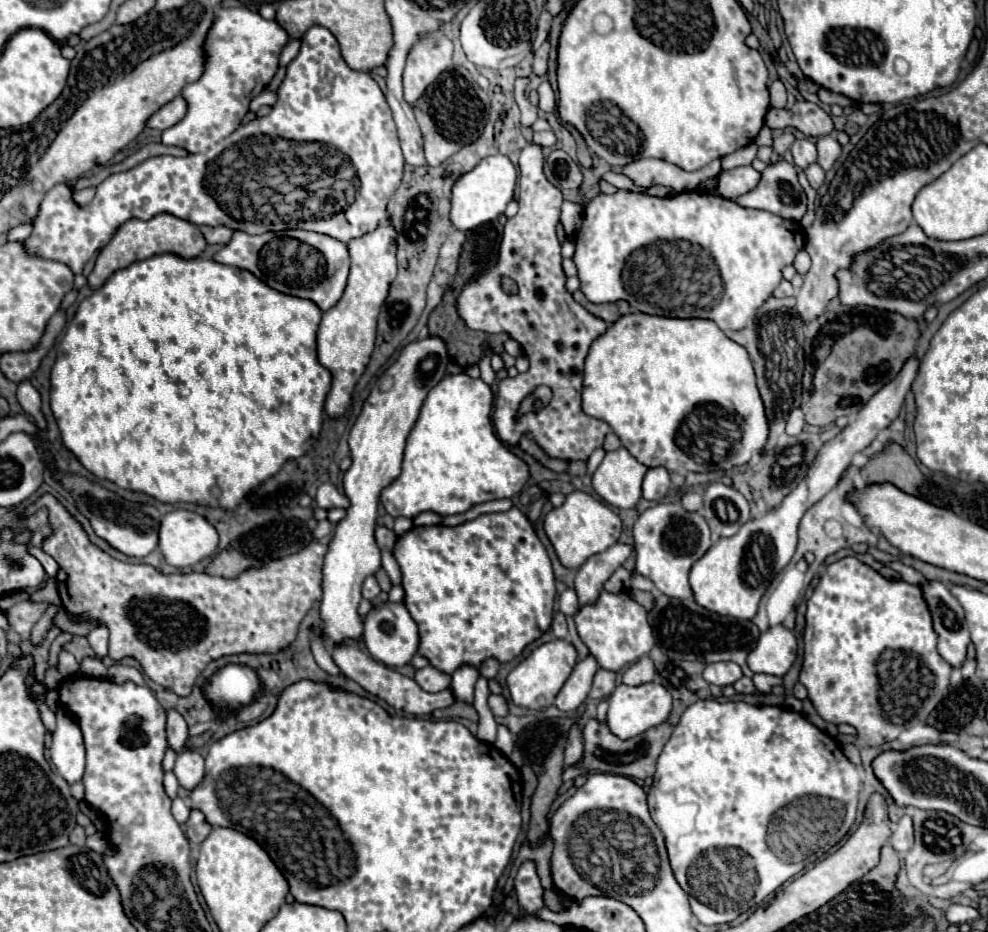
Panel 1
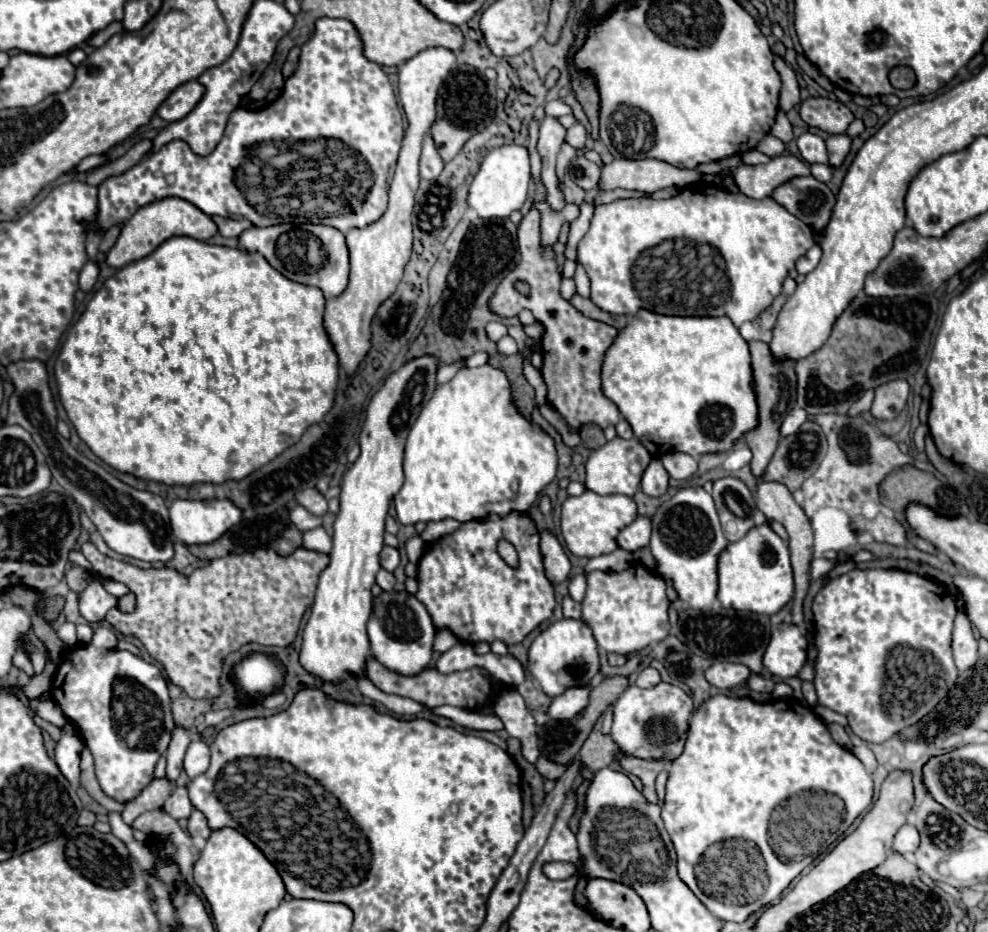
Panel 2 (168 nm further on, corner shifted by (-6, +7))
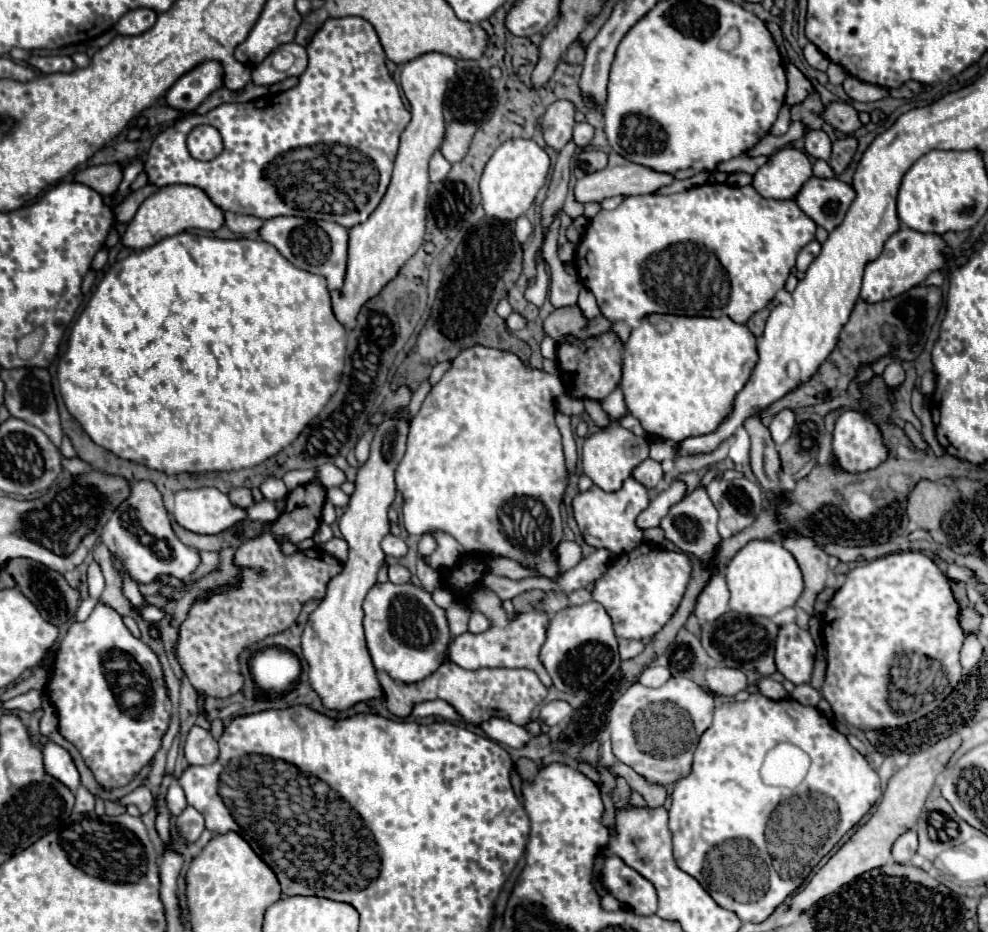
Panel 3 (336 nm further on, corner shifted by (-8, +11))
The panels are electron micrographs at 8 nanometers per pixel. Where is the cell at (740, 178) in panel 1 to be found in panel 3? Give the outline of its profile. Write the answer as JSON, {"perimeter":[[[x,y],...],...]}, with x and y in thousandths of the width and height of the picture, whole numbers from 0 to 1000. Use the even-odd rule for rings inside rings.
{"perimeter":[[[790,159],[778,167],[776,176],[762,187],[760,200],[772,212],[805,212],[815,193],[821,191],[821,174],[815,163]]]}

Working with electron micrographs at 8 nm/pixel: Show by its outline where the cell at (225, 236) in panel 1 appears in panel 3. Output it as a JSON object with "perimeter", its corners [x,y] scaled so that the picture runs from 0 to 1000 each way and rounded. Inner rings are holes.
{"perimeter":[[[228,227],[228,242],[238,251],[252,251],[266,242],[266,236],[258,232],[244,232],[238,227]]]}

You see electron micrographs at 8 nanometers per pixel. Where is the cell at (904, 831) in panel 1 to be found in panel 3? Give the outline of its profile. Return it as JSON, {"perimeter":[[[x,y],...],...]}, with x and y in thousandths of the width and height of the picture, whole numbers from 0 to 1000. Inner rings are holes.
{"perimeter":[[[916,893],[914,897],[910,897],[910,901],[906,901],[904,906],[904,921],[906,925],[912,927],[920,927],[922,918],[928,914],[928,893]]]}

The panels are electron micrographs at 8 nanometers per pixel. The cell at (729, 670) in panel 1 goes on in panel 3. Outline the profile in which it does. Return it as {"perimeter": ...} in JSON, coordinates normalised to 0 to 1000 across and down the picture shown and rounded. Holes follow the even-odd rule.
{"perimeter":[[[718,717],[714,727],[716,736],[732,747],[744,747],[748,740],[756,738],[756,727],[746,717]]]}

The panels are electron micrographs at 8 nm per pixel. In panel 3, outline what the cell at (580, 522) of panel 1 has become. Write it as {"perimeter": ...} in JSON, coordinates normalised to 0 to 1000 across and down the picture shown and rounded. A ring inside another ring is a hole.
{"perimeter":[[[635,513],[627,528],[610,528],[598,521],[594,528],[586,528],[580,539],[580,556],[592,577],[600,588],[614,588],[620,594],[631,594],[643,590],[651,582],[651,571],[643,564],[643,556],[657,543],[657,526],[643,513]]]}

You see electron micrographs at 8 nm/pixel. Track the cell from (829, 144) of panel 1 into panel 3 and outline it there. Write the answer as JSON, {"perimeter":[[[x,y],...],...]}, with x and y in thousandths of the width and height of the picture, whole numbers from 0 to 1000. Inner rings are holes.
{"perimeter":[[[865,146],[849,148],[849,150],[843,155],[843,165],[841,165],[839,178],[843,180],[845,187],[851,187],[851,185],[857,180],[857,176],[861,174],[865,161],[867,161],[867,148],[865,148]]]}

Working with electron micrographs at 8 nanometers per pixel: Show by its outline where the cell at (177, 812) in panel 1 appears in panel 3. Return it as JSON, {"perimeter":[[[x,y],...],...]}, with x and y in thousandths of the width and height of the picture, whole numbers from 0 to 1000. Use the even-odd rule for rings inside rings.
{"perimeter":[[[173,841],[171,848],[169,848],[169,867],[175,876],[181,876],[187,867],[189,867],[189,856],[187,856],[187,850],[185,845],[181,845],[181,841]]]}

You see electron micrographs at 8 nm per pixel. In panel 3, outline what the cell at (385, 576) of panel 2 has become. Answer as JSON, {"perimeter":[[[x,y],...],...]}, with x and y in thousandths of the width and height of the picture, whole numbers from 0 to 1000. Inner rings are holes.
{"perimeter":[[[394,605],[392,616],[394,616],[394,622],[396,622],[398,627],[412,627],[414,620],[416,620],[414,612],[412,612],[410,607],[406,607],[406,605]]]}

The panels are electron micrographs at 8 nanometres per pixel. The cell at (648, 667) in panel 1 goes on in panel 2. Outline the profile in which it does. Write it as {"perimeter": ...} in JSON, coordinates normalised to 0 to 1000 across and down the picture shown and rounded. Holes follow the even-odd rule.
{"perimeter":[[[653,717],[649,723],[647,723],[647,727],[645,727],[645,736],[647,738],[661,738],[661,736],[665,736],[669,732],[669,725],[667,725],[667,721],[663,719],[663,717]]]}

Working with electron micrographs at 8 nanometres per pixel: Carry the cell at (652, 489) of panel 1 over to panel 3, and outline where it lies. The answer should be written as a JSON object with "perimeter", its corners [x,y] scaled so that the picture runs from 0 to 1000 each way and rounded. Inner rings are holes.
{"perimeter":[[[655,491],[641,504],[641,513],[647,515],[655,526],[661,526],[671,513],[671,502],[667,496]]]}

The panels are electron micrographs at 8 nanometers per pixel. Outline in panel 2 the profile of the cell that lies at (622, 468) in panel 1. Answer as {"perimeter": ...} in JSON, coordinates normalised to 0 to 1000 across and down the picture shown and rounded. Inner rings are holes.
{"perimeter":[[[620,470],[618,474],[614,474],[612,479],[598,483],[594,496],[592,496],[592,521],[604,530],[633,530],[633,532],[641,532],[647,524],[649,511],[653,506],[653,502],[659,496],[659,487],[655,485],[655,481],[645,472],[633,472],[633,470]]]}

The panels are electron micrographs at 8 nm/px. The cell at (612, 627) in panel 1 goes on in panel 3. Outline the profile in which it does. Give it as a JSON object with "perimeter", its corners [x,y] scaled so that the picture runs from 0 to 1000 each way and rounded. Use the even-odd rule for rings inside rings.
{"perimeter":[[[649,584],[641,592],[629,594],[618,605],[618,609],[606,622],[602,622],[598,639],[618,661],[624,685],[657,687],[683,659],[695,631],[697,618],[699,601],[695,594],[669,590],[661,584]]]}

